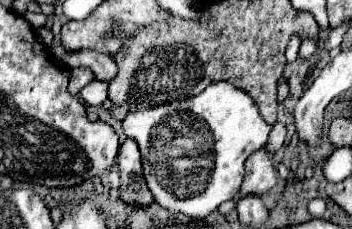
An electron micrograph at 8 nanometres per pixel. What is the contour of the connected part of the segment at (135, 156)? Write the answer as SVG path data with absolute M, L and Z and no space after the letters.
M128 137L120 145L116 163L120 169L120 179L122 179L122 201L126 201L130 205L154 203L154 197L150 197L150 191L142 177L140 151L138 151L138 143L134 143L134 139Z

